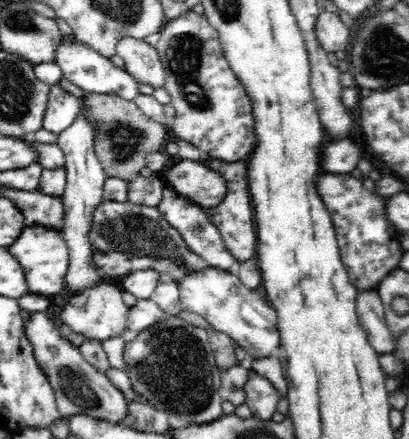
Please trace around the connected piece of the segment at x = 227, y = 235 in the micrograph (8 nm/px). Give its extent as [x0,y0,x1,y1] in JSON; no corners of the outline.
[198,155,257,262]

